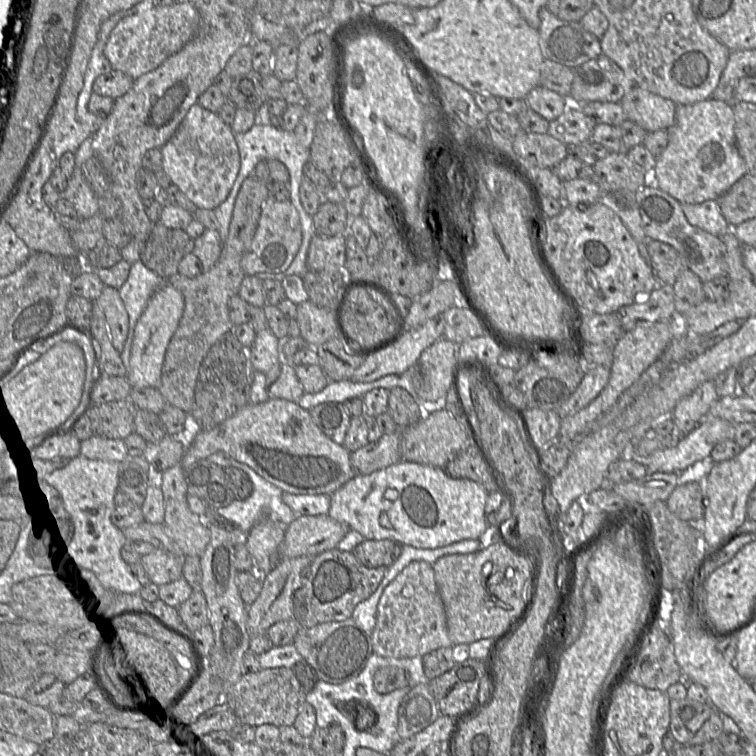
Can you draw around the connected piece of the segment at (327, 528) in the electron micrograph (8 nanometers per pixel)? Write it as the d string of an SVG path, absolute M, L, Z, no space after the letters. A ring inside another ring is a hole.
M328 514L297 515L286 527L279 559L316 556L337 548L348 530L350 529L345 524Z

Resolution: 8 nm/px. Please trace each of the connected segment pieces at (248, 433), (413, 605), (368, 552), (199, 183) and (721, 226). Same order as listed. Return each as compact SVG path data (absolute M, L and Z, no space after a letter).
M268 398L258 404L248 403L216 427L199 431L190 447L186 449L180 464L185 469L217 451L223 451L232 459L248 465L282 491L292 494L331 495L356 475L350 461L351 452L344 445L337 444L326 436L314 423L309 410L286 399Z
M426 561L409 563L383 590L377 605L376 625L371 634L372 651L387 658L424 656L442 647L452 647L446 614L433 571Z
M364 539L353 554L366 567L389 567L402 551L402 545L389 539Z
M192 105L175 134L161 148L163 171L199 209L217 208L228 197L240 169L235 133L218 113Z
M717 200L681 203L681 207L690 224L712 235L721 237L733 228L722 215Z

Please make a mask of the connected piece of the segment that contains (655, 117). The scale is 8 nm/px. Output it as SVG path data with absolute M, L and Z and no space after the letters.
M633 86L620 103L627 119L647 132L667 129L675 121L677 104L640 86Z

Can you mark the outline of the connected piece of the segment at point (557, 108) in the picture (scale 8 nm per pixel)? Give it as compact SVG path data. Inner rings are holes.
M540 85L533 88L525 100L529 108L549 122L557 119L569 107L568 98Z

